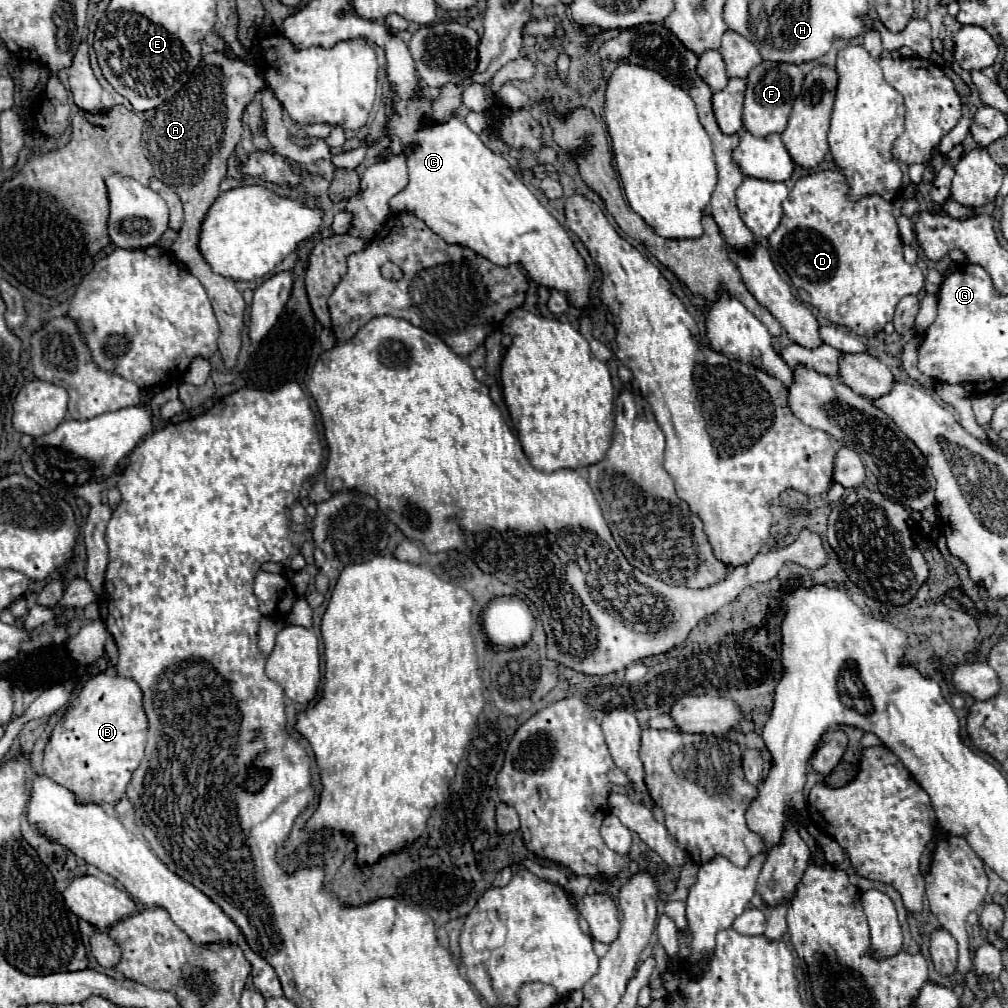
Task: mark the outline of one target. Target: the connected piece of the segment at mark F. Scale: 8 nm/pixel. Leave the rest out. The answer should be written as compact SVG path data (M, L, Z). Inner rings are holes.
M761 62L747 76L747 92L745 92L745 108L743 108L743 126L753 136L769 136L775 132L783 132L787 128L787 120L793 108L795 98L801 92L803 72L797 64L785 62Z

